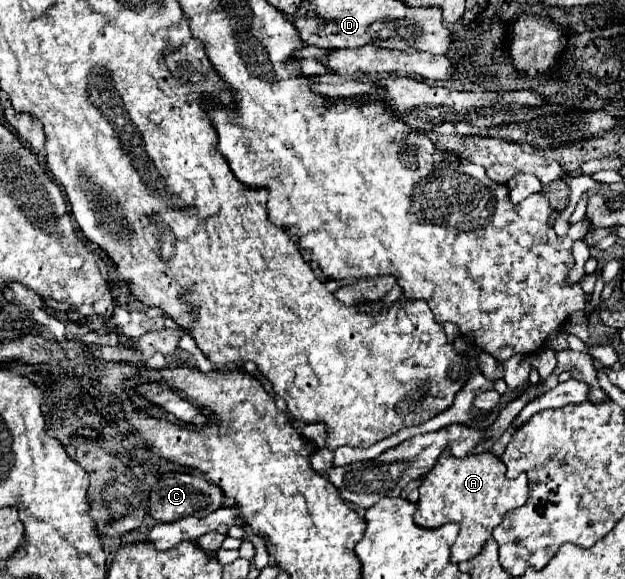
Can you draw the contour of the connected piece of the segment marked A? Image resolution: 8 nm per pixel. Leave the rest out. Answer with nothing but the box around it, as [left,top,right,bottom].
[414,451,528,563]

